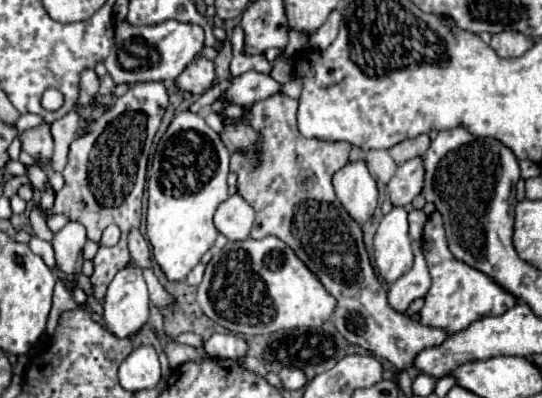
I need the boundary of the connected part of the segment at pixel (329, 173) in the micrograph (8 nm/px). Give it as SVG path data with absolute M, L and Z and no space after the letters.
M279 93L255 103L249 113L243 115L243 121L247 125L253 125L263 137L263 153L259 167L251 167L251 157L245 153L231 155L231 171L237 175L237 193L255 209L255 225L251 229L251 237L263 239L273 235L295 251L295 255L311 269L311 273L321 281L321 285L335 297L337 307L333 311L333 325L349 343L359 345L377 357L389 359L401 371L411 371L415 369L415 357L429 347L443 345L449 333L439 327L421 325L407 315L395 313L387 305L387 291L379 283L369 263L369 255L363 243L363 231L359 223L353 221L345 207L339 203L331 185L333 175L347 163L351 145L327 145L325 141L313 141L303 137L297 129L297 107L297 99Z

